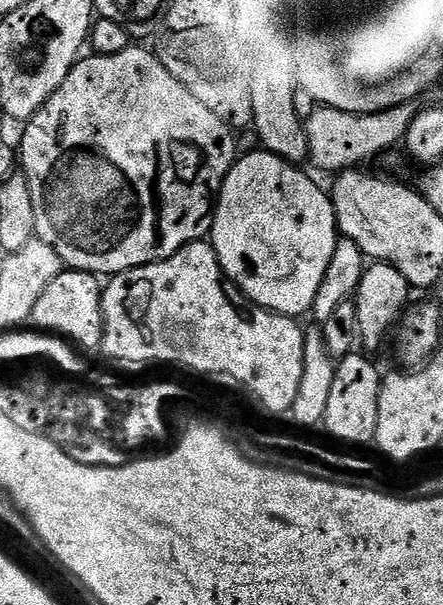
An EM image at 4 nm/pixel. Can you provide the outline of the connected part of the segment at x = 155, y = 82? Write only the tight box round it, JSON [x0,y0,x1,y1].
[18,44,238,276]

